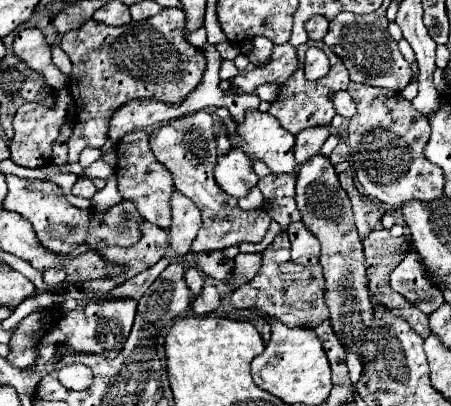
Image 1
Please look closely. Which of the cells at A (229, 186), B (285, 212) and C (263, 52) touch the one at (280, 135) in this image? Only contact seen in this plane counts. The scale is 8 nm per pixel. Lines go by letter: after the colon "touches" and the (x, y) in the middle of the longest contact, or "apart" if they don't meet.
A: touches (244, 152)
B: touches (283, 174)
C: apart

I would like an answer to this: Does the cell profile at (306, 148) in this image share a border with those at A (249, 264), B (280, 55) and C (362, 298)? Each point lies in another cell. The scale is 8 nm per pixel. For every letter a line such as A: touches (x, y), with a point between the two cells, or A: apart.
A: apart
B: apart
C: touches (309, 156)

